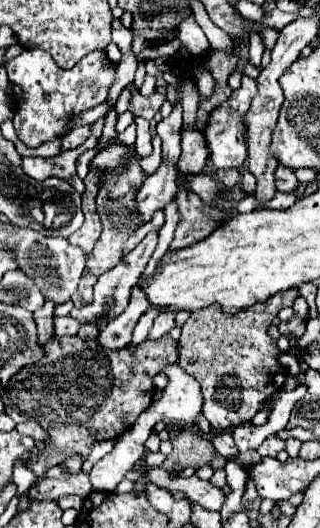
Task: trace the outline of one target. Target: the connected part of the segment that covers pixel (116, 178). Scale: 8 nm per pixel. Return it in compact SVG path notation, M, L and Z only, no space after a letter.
M112 142L104 150L100 150L90 166L98 172L98 196L96 196L96 210L102 220L102 234L94 246L94 250L88 254L88 262L83 271L78 294L73 294L71 301L74 307L81 308L92 303L93 289L102 272L108 272L108 268L114 268L118 260L122 258L122 250L126 240L142 226L140 216L136 216L136 192L140 190L140 184L148 178L146 172L140 166L140 156L136 154L134 146L126 146L120 142Z

